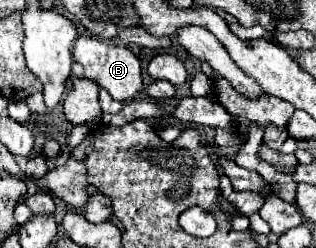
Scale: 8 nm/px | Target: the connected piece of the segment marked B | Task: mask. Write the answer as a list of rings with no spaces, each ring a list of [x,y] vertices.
[[[81,36],[75,42],[75,50],[73,50],[73,58],[75,62],[79,62],[85,70],[85,78],[97,82],[101,88],[105,88],[113,100],[119,102],[131,102],[135,100],[135,96],[139,94],[141,86],[143,86],[143,78],[141,78],[141,60],[125,46],[119,44],[111,44],[111,42],[103,42],[99,38],[87,38]]]

